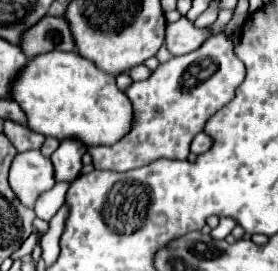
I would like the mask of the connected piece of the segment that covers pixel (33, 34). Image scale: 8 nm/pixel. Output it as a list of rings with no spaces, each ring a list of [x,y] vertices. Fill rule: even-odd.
[[[44,16],[36,26],[24,32],[20,48],[28,58],[36,58],[52,50],[72,52],[76,50],[76,44],[66,18]]]

